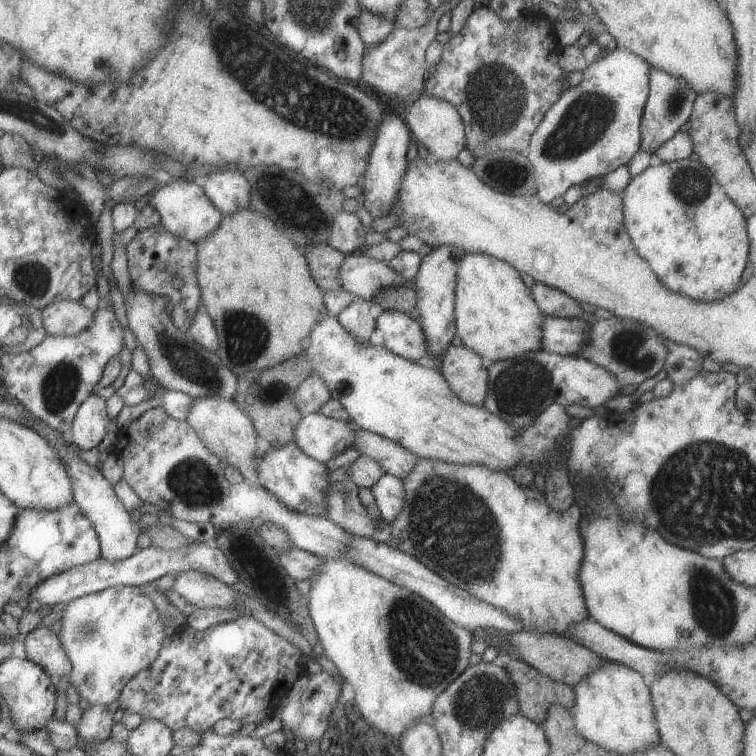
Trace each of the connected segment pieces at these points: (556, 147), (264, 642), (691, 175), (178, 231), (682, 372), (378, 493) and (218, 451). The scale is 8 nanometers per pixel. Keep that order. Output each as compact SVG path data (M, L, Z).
M616 48L612 51L607 51L605 54L603 53L600 58L587 65L587 68L582 72L583 76L579 84L567 88L565 92L560 92L557 102L554 102L553 106L545 112L545 116L541 118L537 130L531 134L531 140L529 140L528 149L525 152L526 158L534 170L535 184L537 184L535 194L543 204L549 204L553 198L562 196L570 186L581 185L585 180L591 180L591 178L597 178L597 176L604 176L621 166L621 164L625 165L635 155L635 152L640 148L640 117L648 96L649 68L650 66L635 54L621 48Z
M240 615L237 619L228 621L227 623L215 624L209 626L203 631L193 631L189 629L186 622L183 625L173 630L171 635L166 635L161 642L161 649L158 656L151 662L145 669L137 672L128 682L123 686L120 696L118 697L119 709L124 713L137 713L140 714L142 719L156 719L160 721L164 726L167 726L172 732L176 729L186 727L191 731L203 734L203 732L211 729L212 726L223 718L230 720L238 720L243 726L249 728L251 724L254 726L262 723L265 717L271 717L274 713L277 713L277 707L280 700L285 697L288 692L289 686L298 678L303 672L303 665L297 664L300 656L303 655L295 646L292 646L282 637L277 636L272 630L265 628L263 624L249 615Z
M688 157L679 161L659 164L659 166L648 167L640 174L634 175L629 183L623 188L623 224L628 238L636 250L636 254L647 262L653 275L669 290L671 293L681 294L696 302L711 303L725 298L727 294L731 294L733 290L737 290L743 278L741 272L748 264L748 239L745 231L745 216L733 205L733 202L725 196L721 188L717 185L711 172L704 168L696 157Z
M173 178L171 182L168 182L161 186L151 199L149 205L151 205L161 220L165 230L171 232L179 238L184 238L192 243L197 243L203 240L207 234L211 234L221 218L222 213L213 206L213 203L205 196L203 189L196 180L188 180L185 182L183 178Z
M663 340L667 350L663 367L673 386L685 383L701 370L702 357L689 346Z
M384 473L370 487L383 522L390 524L400 514L405 503L403 484L399 478Z
M193 397L189 406L186 422L197 434L201 443L217 458L225 460L227 465L239 470L247 483L257 483L254 462L256 431L251 420L234 404L231 399L211 397Z

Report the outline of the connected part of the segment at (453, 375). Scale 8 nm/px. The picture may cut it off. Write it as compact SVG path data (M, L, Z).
M450 345L438 360L437 366L448 388L459 400L482 407L488 375L476 353L463 345Z

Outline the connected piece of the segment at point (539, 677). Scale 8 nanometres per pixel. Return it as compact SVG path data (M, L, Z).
M511 656L503 664L503 669L513 684L519 712L528 720L540 726L545 721L547 708L552 703L562 705L571 712L573 707L571 686L553 681L525 662Z

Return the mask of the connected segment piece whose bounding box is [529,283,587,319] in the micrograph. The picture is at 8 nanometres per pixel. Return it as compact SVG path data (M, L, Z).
M541 283L533 284L529 290L539 310L545 316L580 319L587 317L581 304L577 300L573 300L571 296L567 296L567 293Z

